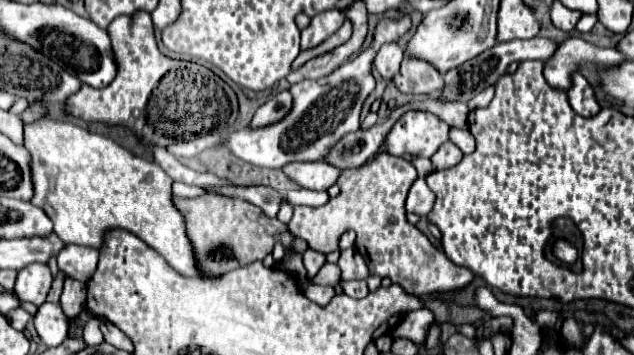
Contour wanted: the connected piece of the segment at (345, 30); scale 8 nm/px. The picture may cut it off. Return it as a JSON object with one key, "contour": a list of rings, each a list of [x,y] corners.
{"contour":[[[346,19],[346,21],[344,21],[344,25],[342,25],[336,33],[328,37],[326,41],[322,41],[320,45],[316,45],[316,47],[312,47],[312,49],[300,51],[300,53],[298,53],[298,57],[292,61],[292,71],[294,71],[294,69],[298,69],[298,67],[302,67],[306,61],[310,61],[310,59],[314,59],[314,57],[318,57],[318,55],[322,55],[322,53],[331,51],[338,45],[345,43],[351,35],[352,23],[350,23],[350,19]]]}

